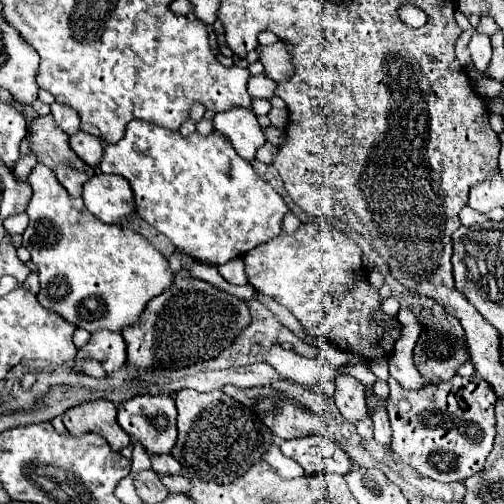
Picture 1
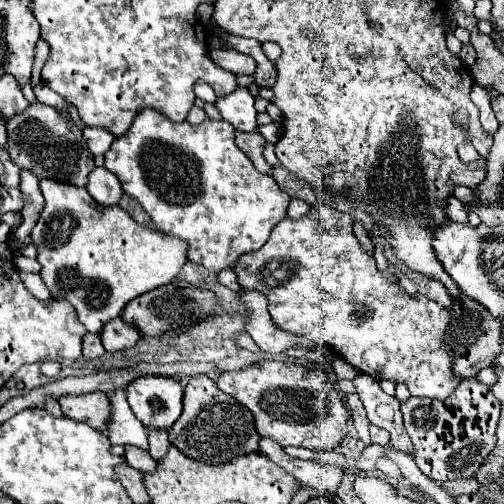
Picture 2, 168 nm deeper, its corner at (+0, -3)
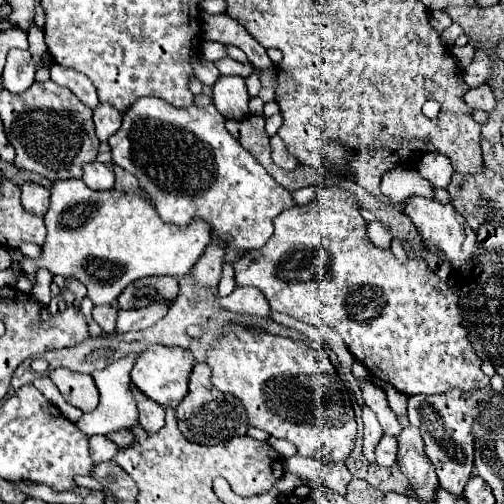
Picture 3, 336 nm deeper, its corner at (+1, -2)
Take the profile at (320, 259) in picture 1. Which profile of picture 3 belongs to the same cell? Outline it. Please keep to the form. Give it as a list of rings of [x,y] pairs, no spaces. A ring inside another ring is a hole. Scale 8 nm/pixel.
[[[326,188],[326,196],[318,194],[310,204],[288,208],[280,216],[276,216],[274,218],[274,234],[270,236],[270,240],[262,248],[250,250],[240,260],[236,260],[234,262],[234,272],[236,272],[236,284],[238,286],[256,286],[266,296],[272,310],[276,310],[280,314],[288,314],[288,316],[304,322],[304,324],[318,326],[320,322],[324,322],[326,326],[332,326],[342,336],[342,340],[344,340],[346,348],[350,350],[350,354],[354,356],[354,360],[362,362],[372,378],[380,378],[382,382],[390,382],[398,392],[402,392],[406,396],[412,396],[412,394],[442,394],[442,392],[452,390],[452,388],[478,390],[478,388],[484,388],[484,386],[490,384],[490,378],[480,370],[482,360],[474,354],[474,348],[466,338],[466,328],[460,326],[462,316],[460,316],[460,308],[458,308],[456,286],[448,286],[446,282],[442,282],[426,266],[426,262],[420,256],[416,256],[414,252],[408,252],[408,262],[406,264],[398,264],[390,250],[384,252],[376,246],[372,246],[372,242],[366,238],[366,220],[360,216],[358,202],[340,188]]]

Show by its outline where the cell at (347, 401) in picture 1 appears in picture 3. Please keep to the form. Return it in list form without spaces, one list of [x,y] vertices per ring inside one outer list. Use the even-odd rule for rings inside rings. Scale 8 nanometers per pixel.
[[[362,404],[362,422],[364,422],[364,456],[370,462],[374,462],[374,448],[382,438],[382,428],[376,420],[376,414],[366,404]]]

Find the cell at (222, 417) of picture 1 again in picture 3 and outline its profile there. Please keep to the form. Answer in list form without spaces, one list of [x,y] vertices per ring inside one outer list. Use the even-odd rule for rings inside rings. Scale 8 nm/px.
[[[204,362],[194,364],[190,374],[188,394],[178,404],[176,416],[178,416],[178,428],[186,436],[186,440],[196,444],[206,444],[206,446],[220,444],[222,440],[230,440],[234,436],[244,436],[248,430],[246,410],[242,402],[236,396],[224,394],[218,388],[214,388],[214,384],[210,382],[210,366]]]

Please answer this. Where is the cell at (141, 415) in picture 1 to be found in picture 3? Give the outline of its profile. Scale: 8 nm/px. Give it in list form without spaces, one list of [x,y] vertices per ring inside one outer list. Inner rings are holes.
[[[150,346],[142,356],[138,356],[130,380],[132,384],[146,394],[156,404],[162,404],[162,408],[174,408],[188,392],[188,376],[194,366],[194,356],[188,350],[182,348],[170,348],[170,346]]]

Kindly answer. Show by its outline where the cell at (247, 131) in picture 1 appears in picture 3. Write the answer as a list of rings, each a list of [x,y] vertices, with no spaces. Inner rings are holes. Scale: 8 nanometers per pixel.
[[[220,76],[214,86],[214,106],[228,120],[242,120],[250,116],[248,110],[248,90],[246,82],[240,76]]]

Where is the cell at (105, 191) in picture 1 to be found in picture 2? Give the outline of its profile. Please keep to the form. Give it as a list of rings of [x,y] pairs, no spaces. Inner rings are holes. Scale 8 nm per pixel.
[[[95,167],[89,173],[87,191],[95,201],[99,201],[99,205],[115,205],[123,195],[119,179],[105,167]]]

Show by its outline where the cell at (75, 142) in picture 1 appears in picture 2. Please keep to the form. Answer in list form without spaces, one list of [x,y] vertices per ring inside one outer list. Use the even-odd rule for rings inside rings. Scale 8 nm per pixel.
[[[85,127],[83,137],[93,155],[105,155],[115,139],[115,135],[111,135],[111,131],[107,131],[103,127]]]

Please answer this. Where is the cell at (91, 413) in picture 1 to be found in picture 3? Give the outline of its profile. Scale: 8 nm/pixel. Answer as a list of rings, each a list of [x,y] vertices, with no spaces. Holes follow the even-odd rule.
[[[56,368],[50,374],[52,382],[62,392],[64,400],[82,412],[92,412],[98,406],[98,388],[94,384],[94,378],[88,374],[78,374],[66,368]]]

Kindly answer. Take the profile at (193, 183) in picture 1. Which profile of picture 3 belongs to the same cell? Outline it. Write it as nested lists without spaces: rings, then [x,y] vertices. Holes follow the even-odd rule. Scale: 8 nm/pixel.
[[[148,96],[148,98],[140,98],[140,100],[124,114],[120,130],[110,136],[108,144],[110,144],[110,150],[112,150],[112,160],[114,160],[114,164],[118,164],[120,168],[124,168],[126,172],[130,172],[130,174],[134,174],[134,176],[138,178],[140,188],[142,188],[142,190],[146,192],[146,196],[152,200],[152,204],[154,204],[158,216],[160,216],[164,222],[170,222],[170,224],[174,224],[174,226],[188,226],[194,218],[196,218],[196,220],[204,220],[204,222],[210,226],[212,242],[220,242],[220,244],[226,248],[226,252],[224,252],[224,262],[234,262],[240,252],[248,252],[248,250],[254,250],[254,248],[262,248],[262,246],[266,244],[266,240],[272,236],[272,230],[274,230],[274,228],[272,228],[272,220],[274,220],[280,212],[284,212],[286,208],[294,206],[294,200],[292,200],[290,192],[288,192],[286,188],[282,188],[282,186],[258,164],[258,160],[256,160],[248,150],[244,150],[244,148],[230,136],[230,132],[226,130],[224,122],[226,122],[226,118],[224,118],[212,104],[208,104],[206,108],[190,106],[190,108],[180,108],[180,110],[178,110],[178,108],[170,106],[168,102],[164,102],[164,100],[160,100],[160,98]]]

